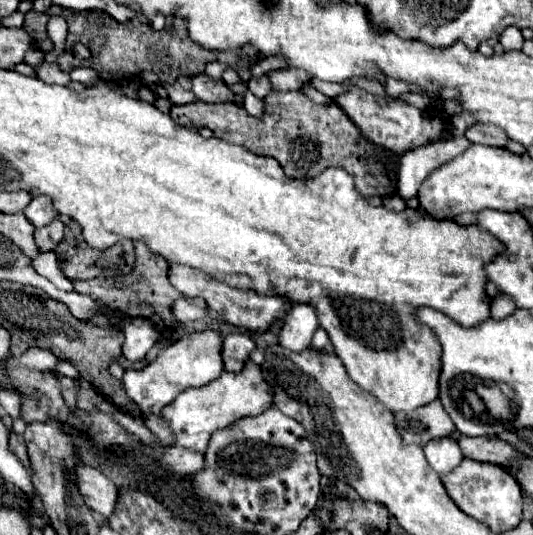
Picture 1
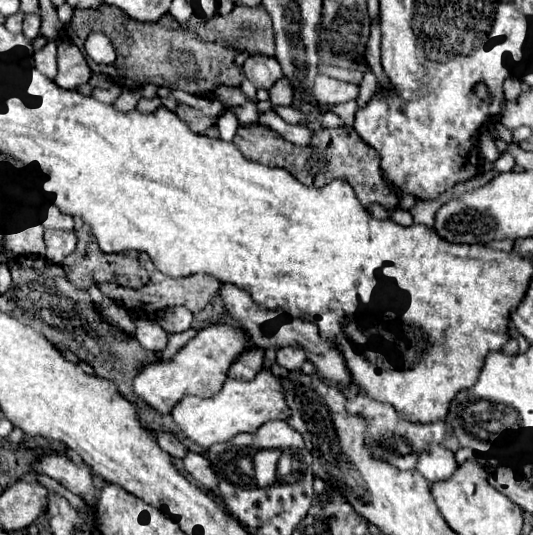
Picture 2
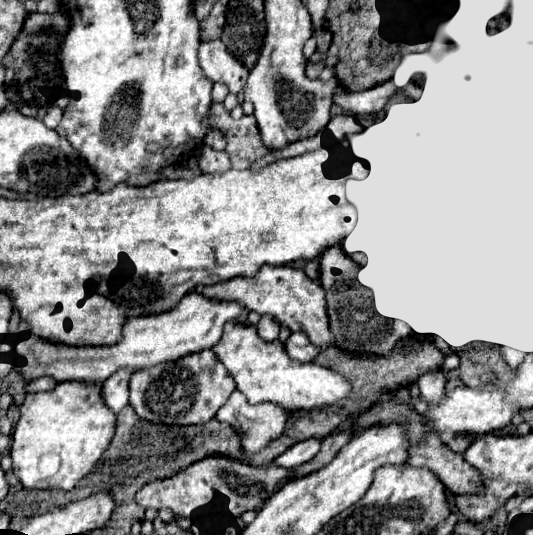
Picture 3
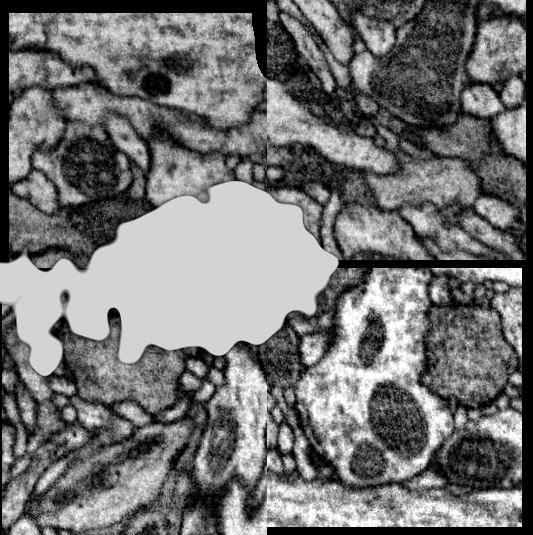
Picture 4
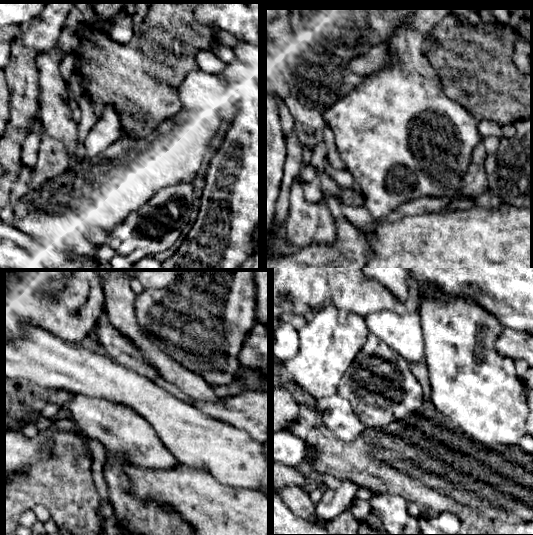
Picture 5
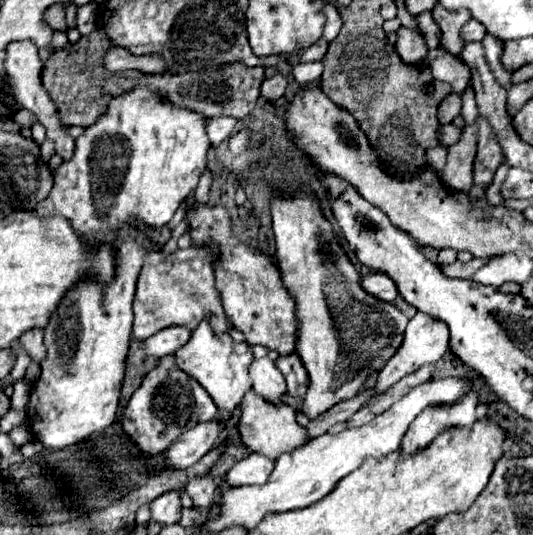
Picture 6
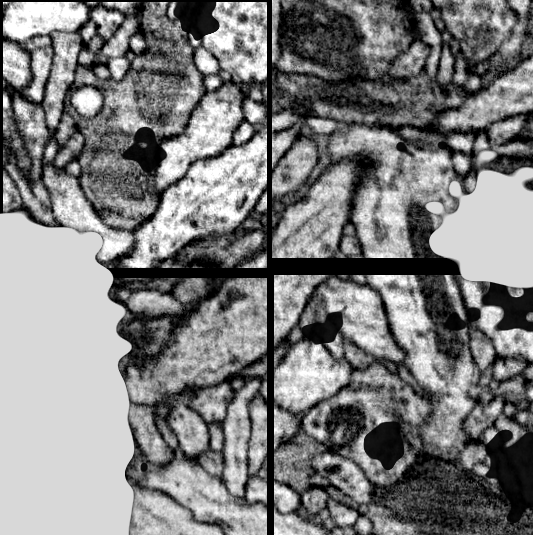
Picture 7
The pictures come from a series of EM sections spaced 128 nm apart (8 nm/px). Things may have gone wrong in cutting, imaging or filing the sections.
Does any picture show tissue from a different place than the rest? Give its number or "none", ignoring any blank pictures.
none

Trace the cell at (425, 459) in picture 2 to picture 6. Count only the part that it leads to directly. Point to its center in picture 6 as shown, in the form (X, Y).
(164, 343)

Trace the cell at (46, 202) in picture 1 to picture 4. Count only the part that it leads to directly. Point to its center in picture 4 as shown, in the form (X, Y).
(320, 13)

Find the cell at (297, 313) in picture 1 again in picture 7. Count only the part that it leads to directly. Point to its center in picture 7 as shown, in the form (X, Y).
(238, 426)

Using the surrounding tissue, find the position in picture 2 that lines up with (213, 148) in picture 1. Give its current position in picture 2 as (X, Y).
(230, 156)

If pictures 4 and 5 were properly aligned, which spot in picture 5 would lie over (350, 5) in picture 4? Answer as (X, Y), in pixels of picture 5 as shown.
(108, 246)

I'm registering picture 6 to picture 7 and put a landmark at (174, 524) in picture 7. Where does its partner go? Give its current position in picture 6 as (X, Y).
(333, 504)

